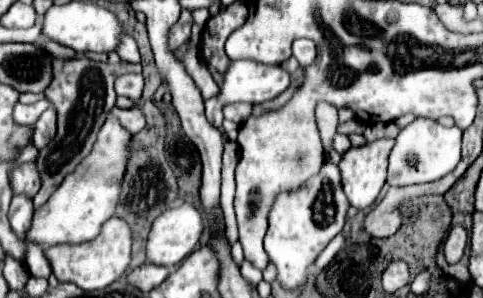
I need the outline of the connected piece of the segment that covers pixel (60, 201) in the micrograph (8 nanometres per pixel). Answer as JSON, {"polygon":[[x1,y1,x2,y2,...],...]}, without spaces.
{"polygon":[[110,114,100,128,98,142,94,144,90,156,84,158,78,168,64,178,62,186,46,200,46,204,42,204,42,208,36,208,32,224,26,230,26,242,34,240,46,248,54,244,80,244,96,238,102,224,112,218,118,204,124,164,128,160,128,140,130,132,122,128,114,114]]}

